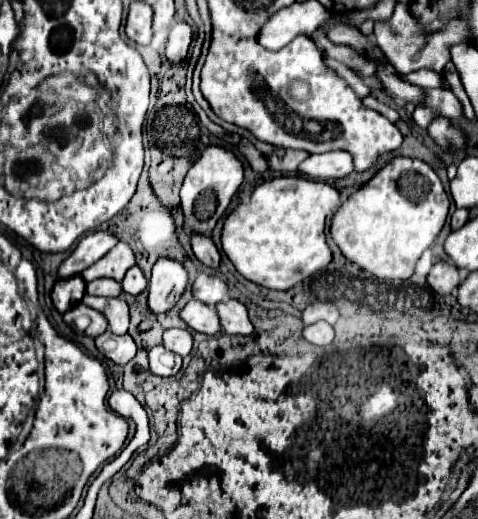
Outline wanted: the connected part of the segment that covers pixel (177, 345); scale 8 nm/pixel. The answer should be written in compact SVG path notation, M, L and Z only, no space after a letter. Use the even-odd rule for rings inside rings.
M170 328L162 336L162 346L174 354L180 354L182 358L190 354L192 350L192 336L186 328Z

